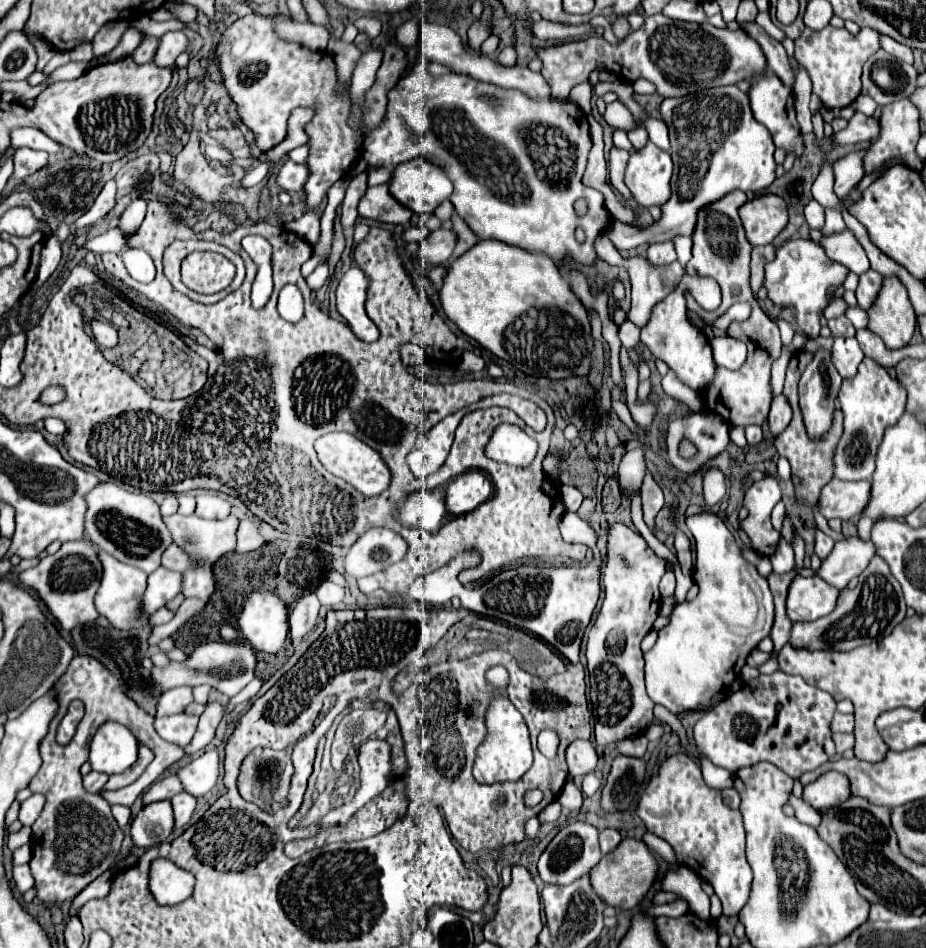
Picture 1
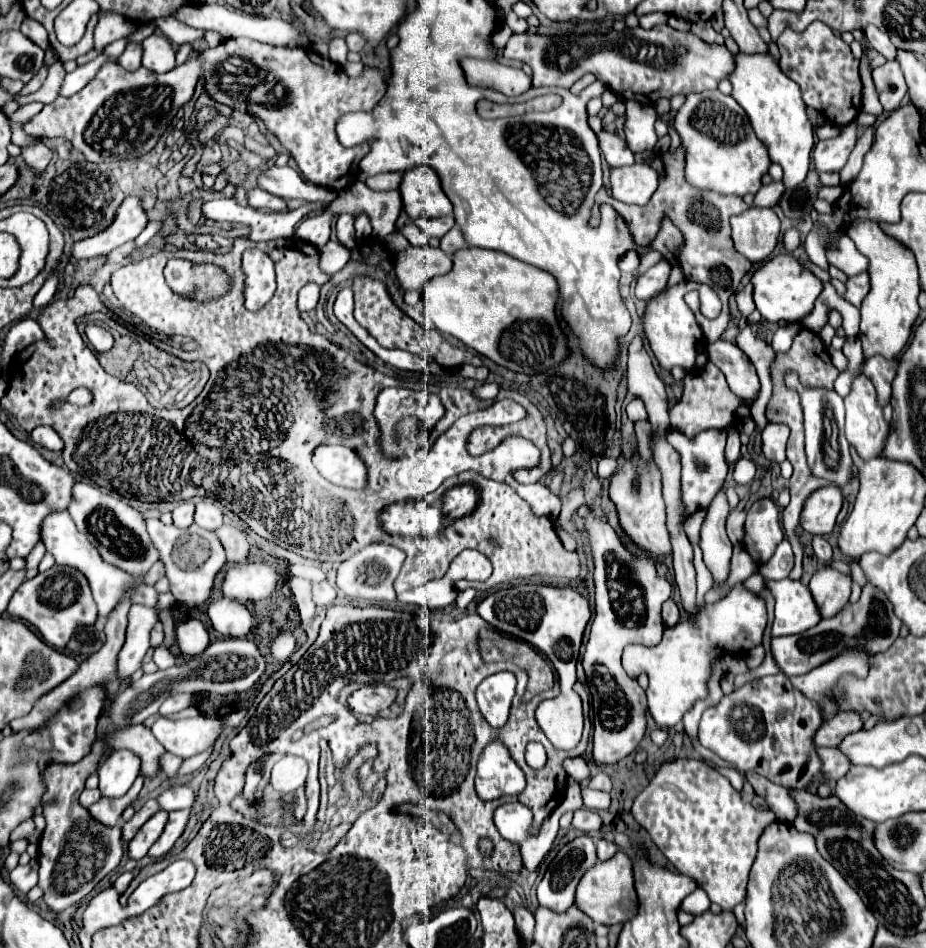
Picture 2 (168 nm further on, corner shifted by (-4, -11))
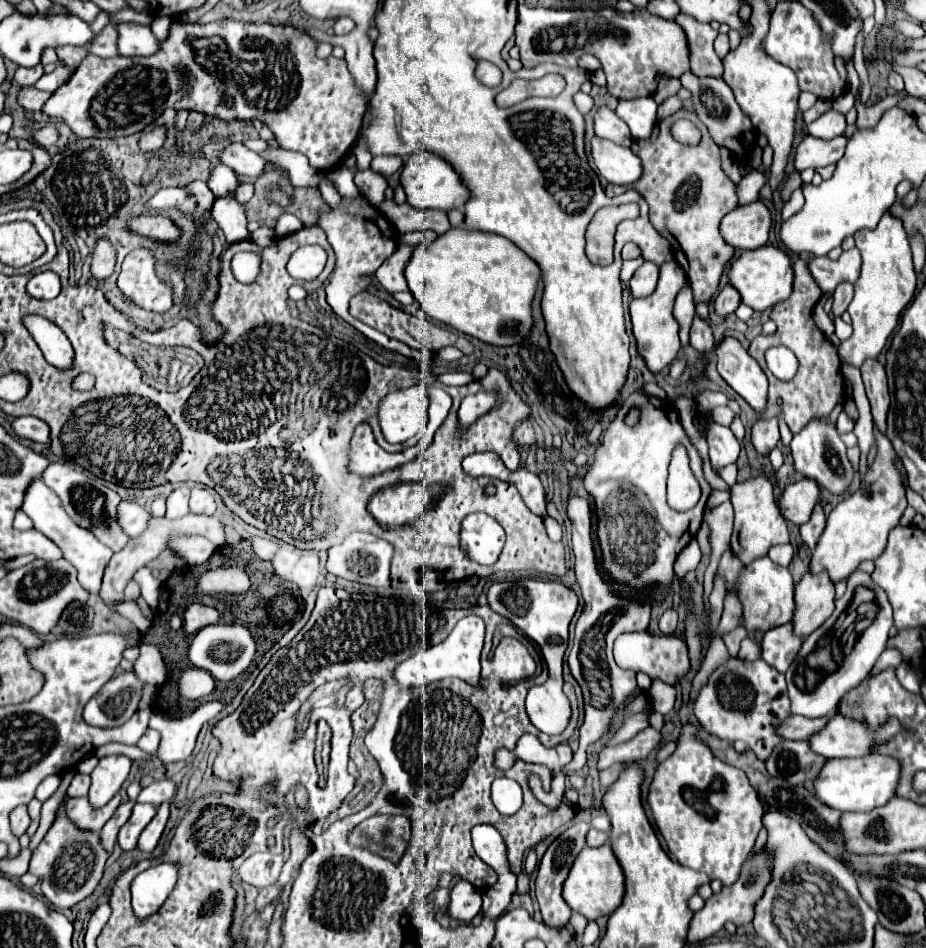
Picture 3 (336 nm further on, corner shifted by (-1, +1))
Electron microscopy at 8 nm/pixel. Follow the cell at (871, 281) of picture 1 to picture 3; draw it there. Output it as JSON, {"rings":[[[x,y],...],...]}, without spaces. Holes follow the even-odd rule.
{"rings":[[[859,249],[843,251],[843,255],[837,261],[831,261],[829,257],[813,257],[807,261],[811,277],[815,277],[815,283],[823,293],[835,291],[837,283],[849,281],[855,283],[859,279],[861,271],[861,255]]]}

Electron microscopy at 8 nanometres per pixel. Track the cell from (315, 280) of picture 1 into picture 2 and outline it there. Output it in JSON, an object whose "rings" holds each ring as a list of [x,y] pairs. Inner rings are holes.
{"rings":[[[308,283],[300,289],[300,295],[298,295],[298,309],[300,311],[312,311],[316,305],[318,305],[318,299],[320,299],[320,285],[316,283]]]}

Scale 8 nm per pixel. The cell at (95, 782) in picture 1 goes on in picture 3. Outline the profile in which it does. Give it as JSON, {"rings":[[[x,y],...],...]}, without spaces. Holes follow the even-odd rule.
{"rings":[[[77,773],[67,789],[67,797],[85,797],[89,791],[89,785],[91,785],[91,777]]]}

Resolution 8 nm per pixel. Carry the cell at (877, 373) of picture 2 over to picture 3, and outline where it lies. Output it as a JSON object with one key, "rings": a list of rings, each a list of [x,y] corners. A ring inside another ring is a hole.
{"rings":[[[869,359],[861,367],[865,391],[871,403],[871,413],[873,413],[873,423],[875,427],[885,435],[887,429],[887,411],[889,411],[889,391],[887,391],[887,377],[885,377],[885,367],[877,359]]]}

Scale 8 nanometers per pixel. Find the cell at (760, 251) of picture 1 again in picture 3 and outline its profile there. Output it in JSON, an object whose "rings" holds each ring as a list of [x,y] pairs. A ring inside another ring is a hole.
{"rings":[[[725,285],[725,287],[719,291],[719,295],[715,297],[713,307],[715,307],[715,313],[717,313],[719,317],[727,317],[727,315],[735,313],[735,309],[739,307],[739,303],[741,303],[739,293],[737,293],[731,285]]]}

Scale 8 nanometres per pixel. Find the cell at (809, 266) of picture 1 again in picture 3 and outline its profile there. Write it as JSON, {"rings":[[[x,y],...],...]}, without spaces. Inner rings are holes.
{"rings":[[[763,245],[755,251],[743,251],[733,257],[731,267],[727,269],[727,281],[741,295],[741,303],[749,305],[753,311],[765,311],[771,309],[777,301],[785,301],[791,295],[793,269],[789,257],[781,249]]]}

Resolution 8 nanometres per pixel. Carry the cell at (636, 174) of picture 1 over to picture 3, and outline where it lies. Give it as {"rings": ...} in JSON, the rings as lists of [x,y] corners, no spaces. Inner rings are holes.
{"rings":[[[601,137],[591,139],[591,157],[595,171],[609,183],[631,185],[643,173],[641,161],[631,149],[615,145],[613,141]]]}

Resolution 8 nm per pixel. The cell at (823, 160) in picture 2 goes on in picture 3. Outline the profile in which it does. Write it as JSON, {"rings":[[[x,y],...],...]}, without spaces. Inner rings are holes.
{"rings":[[[807,135],[795,149],[793,167],[797,171],[803,171],[807,167],[819,169],[819,167],[837,163],[845,153],[845,143],[847,141],[843,139],[843,135],[835,137],[835,139],[827,139],[827,141]]]}

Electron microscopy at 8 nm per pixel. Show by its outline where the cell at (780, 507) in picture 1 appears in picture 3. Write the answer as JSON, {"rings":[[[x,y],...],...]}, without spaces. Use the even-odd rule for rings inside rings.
{"rings":[[[827,417],[811,419],[799,431],[799,435],[793,435],[793,439],[791,439],[791,453],[793,453],[795,469],[799,473],[803,473],[809,479],[815,479],[821,487],[825,487],[833,495],[845,495],[847,493],[847,489],[849,489],[849,485],[851,485],[851,481],[855,477],[855,469],[853,469],[851,461],[847,459],[845,445],[839,439],[839,433],[837,433],[835,425],[831,425],[827,421]]]}

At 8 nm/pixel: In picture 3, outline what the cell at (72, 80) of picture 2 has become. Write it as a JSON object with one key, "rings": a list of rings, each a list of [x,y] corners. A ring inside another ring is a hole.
{"rings":[[[57,65],[55,67],[55,71],[51,71],[51,73],[47,73],[47,75],[43,75],[33,87],[35,89],[45,89],[45,91],[57,91],[67,79],[69,79],[69,75],[73,73],[73,67],[65,67],[65,65]]]}

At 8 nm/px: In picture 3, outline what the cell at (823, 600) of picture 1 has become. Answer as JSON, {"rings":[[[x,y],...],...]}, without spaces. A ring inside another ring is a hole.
{"rings":[[[761,557],[759,561],[753,561],[751,565],[743,567],[737,577],[737,583],[727,583],[727,593],[735,591],[737,599],[741,601],[743,613],[741,613],[739,625],[745,627],[747,633],[753,633],[757,629],[765,633],[773,627],[789,623],[793,617],[793,607],[795,607],[793,589],[795,589],[795,583],[787,567],[775,565],[769,557]]]}

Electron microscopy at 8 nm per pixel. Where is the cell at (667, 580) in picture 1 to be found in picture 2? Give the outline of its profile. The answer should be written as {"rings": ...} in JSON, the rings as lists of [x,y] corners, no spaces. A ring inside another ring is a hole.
{"rings":[[[668,599],[668,601],[662,605],[662,619],[664,619],[664,623],[666,623],[668,627],[672,627],[672,625],[678,623],[680,613],[678,613],[678,607],[676,607],[674,599]]]}

